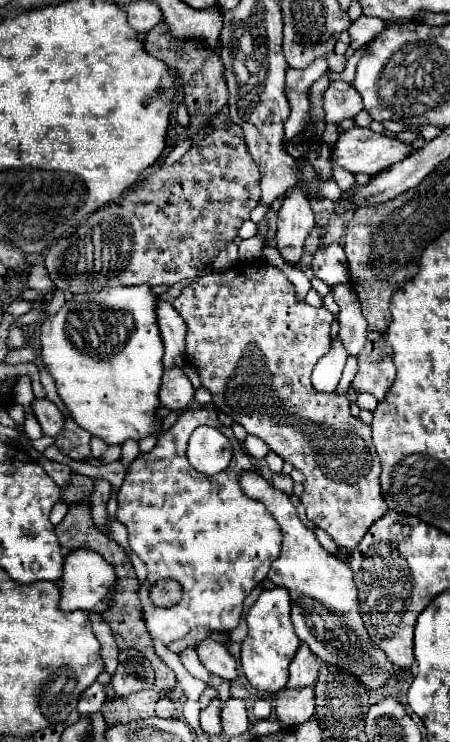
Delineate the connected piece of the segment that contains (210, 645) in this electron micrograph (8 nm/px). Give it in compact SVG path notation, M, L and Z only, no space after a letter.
M207 637L195 645L195 651L199 655L199 661L211 673L215 673L227 681L233 681L237 677L237 663L223 643Z

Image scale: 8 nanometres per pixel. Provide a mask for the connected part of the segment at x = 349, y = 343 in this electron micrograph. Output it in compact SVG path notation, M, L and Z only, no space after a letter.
M351 283L349 285L335 285L333 295L341 307L341 311L337 315L337 321L341 325L339 339L343 341L349 355L357 355L367 341L367 327L369 325L367 325L365 317L361 315L361 307L355 297L353 285Z

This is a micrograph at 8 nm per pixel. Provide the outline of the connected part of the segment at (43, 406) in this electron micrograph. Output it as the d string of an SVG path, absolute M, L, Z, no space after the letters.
M33 399L31 411L33 411L35 419L39 421L43 433L49 437L57 437L57 433L63 427L63 415L57 409L57 405L51 403L49 399Z

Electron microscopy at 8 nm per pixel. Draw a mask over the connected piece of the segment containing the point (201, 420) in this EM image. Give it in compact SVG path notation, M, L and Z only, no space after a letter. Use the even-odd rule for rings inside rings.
M199 407L199 409L183 411L177 423L157 439L157 445L153 447L153 451L147 455L139 455L131 463L125 475L123 487L117 495L117 501L119 501L117 519L127 527L129 545L133 553L137 553L143 559L149 571L147 581L139 589L139 599L143 603L143 619L147 623L147 631L151 637L161 639L165 645L169 645L171 641L183 639L195 625L205 625L205 627L219 629L219 631L235 629L243 613L245 597L267 577L271 563L279 557L281 539L283 539L281 529L277 521L271 517L271 513L261 503L257 503L255 499L243 493L239 485L239 477L245 471L259 473L259 465L255 463L251 455L243 451L231 427L225 427L219 423L215 407ZM199 425L211 425L219 429L221 433L229 437L233 445L231 465L217 475L203 475L195 471L187 461L187 455L185 455L187 441ZM161 579L175 579L183 589L181 601L167 609L155 607L149 599L151 585Z

